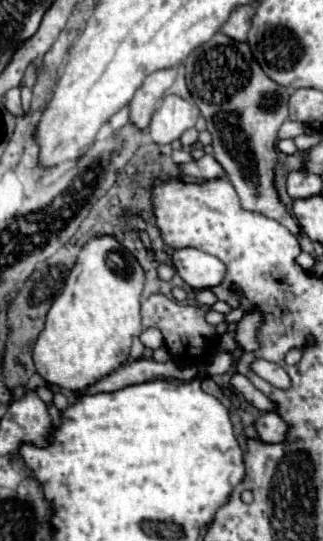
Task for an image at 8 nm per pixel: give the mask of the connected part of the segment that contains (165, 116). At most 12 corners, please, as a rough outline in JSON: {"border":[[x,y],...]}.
{"border":[[166,96],[150,120],[150,138],[172,144],[194,128],[196,104]]}

